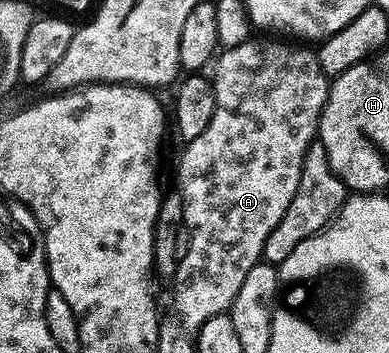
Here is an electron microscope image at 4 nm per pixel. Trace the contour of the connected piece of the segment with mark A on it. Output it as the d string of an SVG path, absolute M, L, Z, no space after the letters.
M254 37L239 47L223 50L217 60L217 65L218 72L212 75L212 82L216 89L216 101L218 102L216 117L212 117L212 125L208 125L208 133L196 137L196 141L185 144L184 150L186 152L183 153L182 160L178 163L179 188L177 187L177 190L184 201L184 217L186 218L184 227L190 232L192 245L188 245L188 257L180 260L178 274L173 276L172 283L174 283L175 291L174 307L178 310L177 322L182 323L184 329L189 333L197 333L204 325L208 325L208 321L212 321L212 317L220 317L231 311L236 297L240 297L240 289L244 285L245 279L248 278L248 273L252 273L252 269L258 263L263 262L262 254L268 237L272 237L276 225L280 225L280 221L284 221L284 213L288 213L288 205L292 205L292 197L296 197L296 193L300 189L300 177L304 169L306 154L319 138L322 110L326 107L332 86L331 80L324 73L321 61L313 50L310 52L306 47L293 47L290 43L277 43L274 39Z

